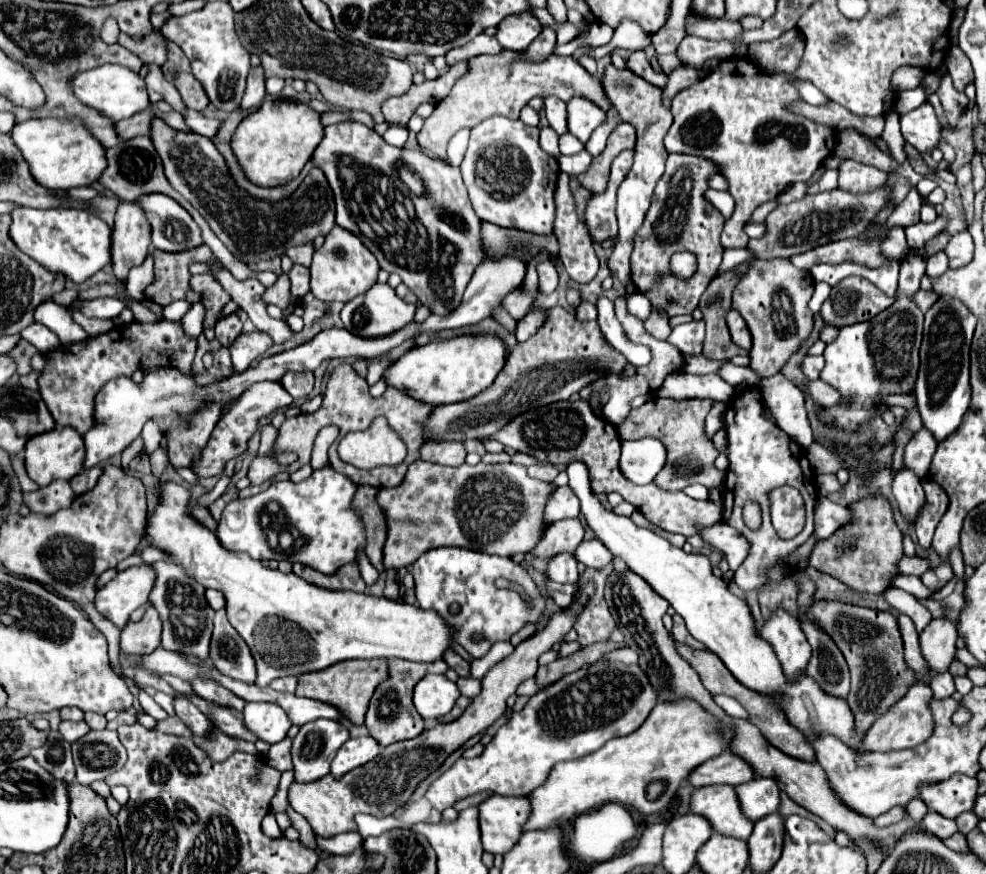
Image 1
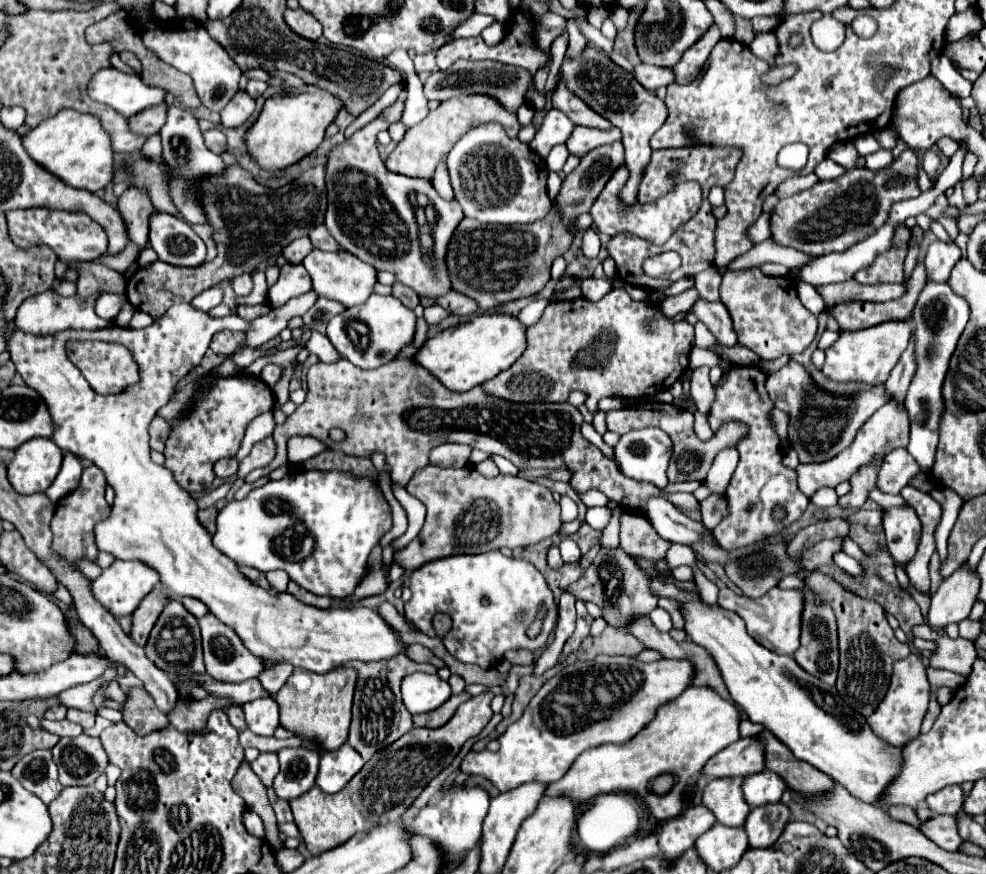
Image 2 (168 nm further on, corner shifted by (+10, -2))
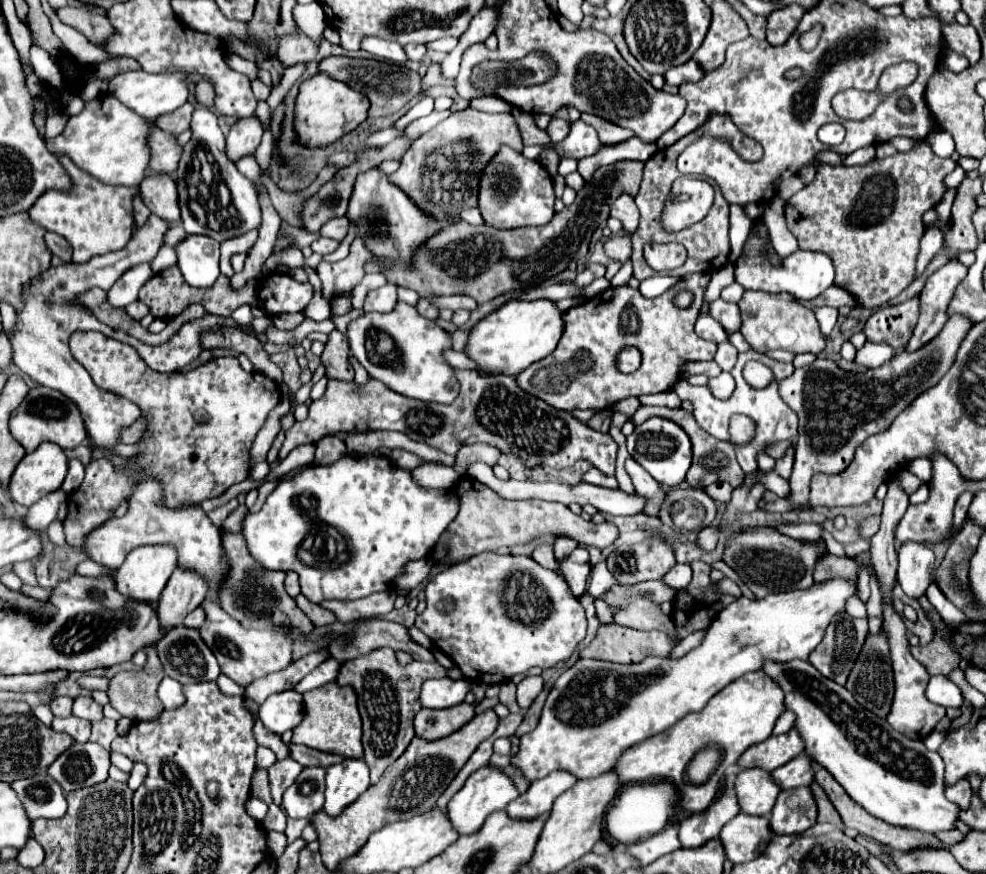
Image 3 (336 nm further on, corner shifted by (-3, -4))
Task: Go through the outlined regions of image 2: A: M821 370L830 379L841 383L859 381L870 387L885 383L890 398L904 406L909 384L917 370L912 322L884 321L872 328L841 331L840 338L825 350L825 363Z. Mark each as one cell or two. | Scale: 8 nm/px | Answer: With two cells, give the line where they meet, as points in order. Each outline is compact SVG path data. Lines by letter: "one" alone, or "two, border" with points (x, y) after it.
A: two, border (912, 332), (907, 345), (889, 371), (885, 383)

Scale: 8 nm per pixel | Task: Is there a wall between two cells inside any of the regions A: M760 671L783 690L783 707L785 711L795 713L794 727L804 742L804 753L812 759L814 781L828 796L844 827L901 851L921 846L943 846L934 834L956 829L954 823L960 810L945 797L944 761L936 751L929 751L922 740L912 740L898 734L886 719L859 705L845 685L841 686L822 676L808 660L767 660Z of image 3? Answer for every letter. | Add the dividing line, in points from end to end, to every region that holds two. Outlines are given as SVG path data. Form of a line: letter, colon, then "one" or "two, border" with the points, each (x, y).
A: two, border (812, 761), (814, 760), (822, 765), (858, 804), (874, 816), (889, 823), (933, 834)

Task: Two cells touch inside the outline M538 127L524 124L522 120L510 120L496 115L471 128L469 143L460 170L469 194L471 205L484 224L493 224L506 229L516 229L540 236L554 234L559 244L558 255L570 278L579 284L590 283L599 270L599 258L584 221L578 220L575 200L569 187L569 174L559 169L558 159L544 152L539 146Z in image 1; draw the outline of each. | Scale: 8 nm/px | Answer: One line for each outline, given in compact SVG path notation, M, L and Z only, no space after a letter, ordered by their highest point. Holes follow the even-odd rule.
M496 115L471 128L460 170L471 205L484 224L540 236L553 234L558 159L539 146L538 127Z
M560 172L554 192L555 219L553 222L553 234L559 244L558 255L570 278L579 284L590 283L599 270L599 258L594 252L593 242L589 236L584 221L578 220L575 211L575 200L569 187L569 174Z

